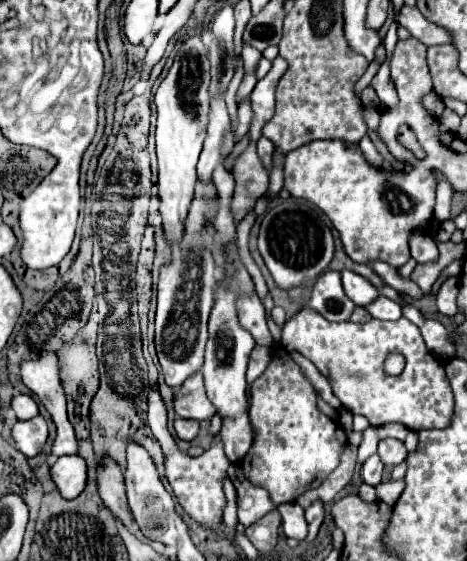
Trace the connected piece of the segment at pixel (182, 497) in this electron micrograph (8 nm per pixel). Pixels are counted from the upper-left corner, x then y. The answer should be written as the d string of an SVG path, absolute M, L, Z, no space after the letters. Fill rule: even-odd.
M150 390L148 392L148 424L152 428L154 438L158 440L162 452L164 452L164 472L166 478L174 490L174 496L178 498L178 504L182 506L182 510L194 520L198 522L202 528L208 528L212 532L220 532L222 530L222 516L224 516L224 508L226 508L226 496L224 496L224 488L222 488L222 480L228 474L230 468L230 460L224 454L222 442L220 442L220 434L214 436L214 442L210 446L210 450L206 450L202 456L194 458L188 456L186 452L182 452L174 440L174 436L168 430L168 416L166 416L166 406L160 398L158 390Z

